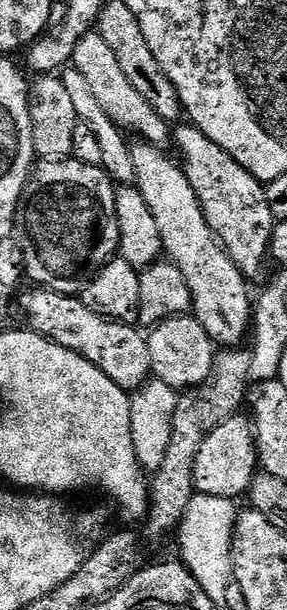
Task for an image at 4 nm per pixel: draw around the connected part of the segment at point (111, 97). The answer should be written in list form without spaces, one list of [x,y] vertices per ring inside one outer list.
[[[91,32],[84,35],[75,48],[72,62],[80,73],[88,78],[94,96],[117,127],[126,132],[131,130],[132,133],[147,138],[144,140],[150,144],[160,144],[158,142],[171,137],[171,127],[154,111],[152,104],[148,104],[148,100],[144,100],[144,96],[140,96],[136,88],[132,88],[132,80],[124,76],[124,68],[120,68],[120,60],[116,60],[116,52],[108,48],[101,34]]]

